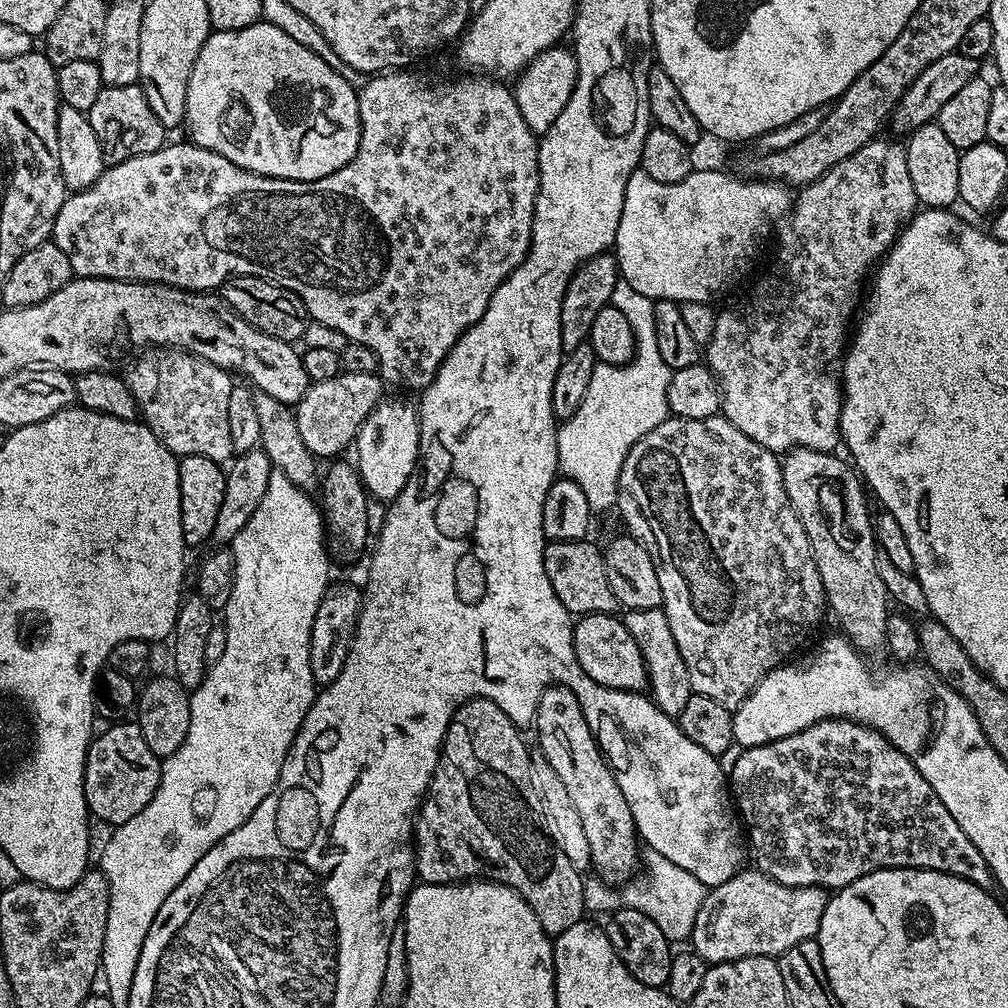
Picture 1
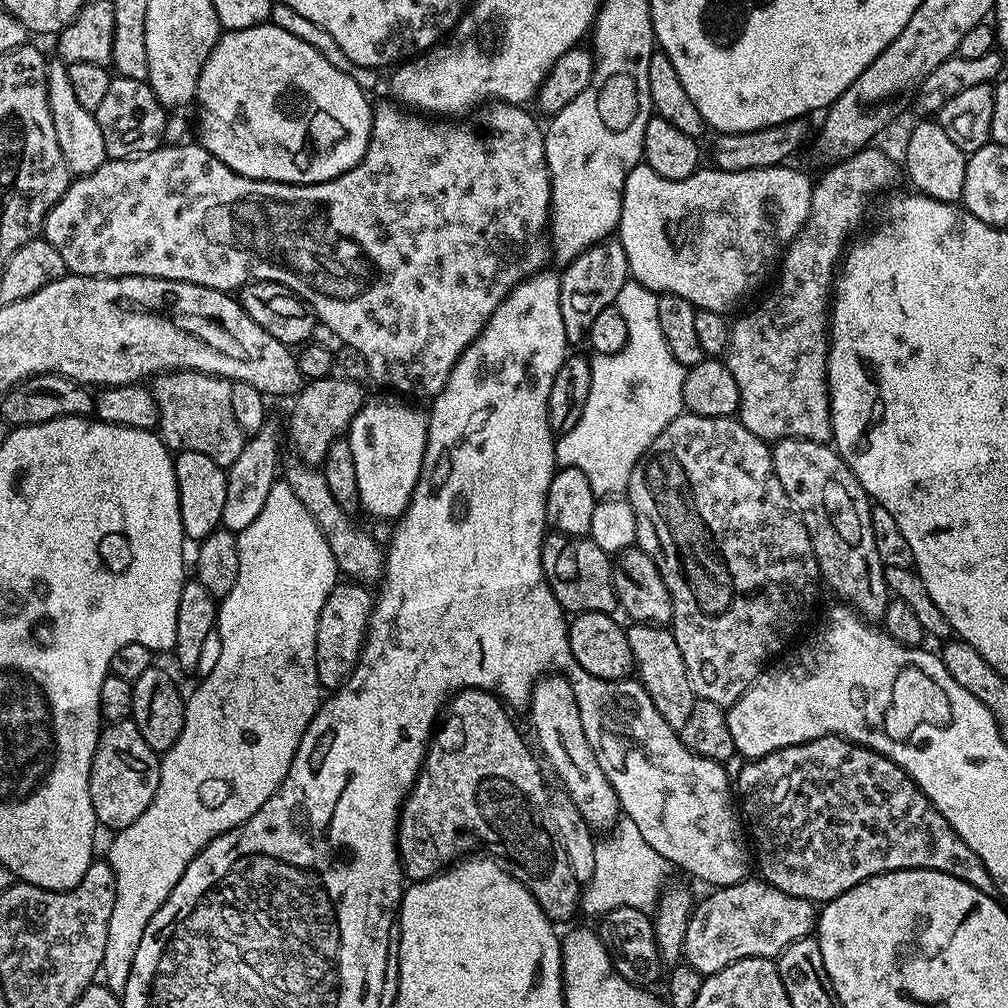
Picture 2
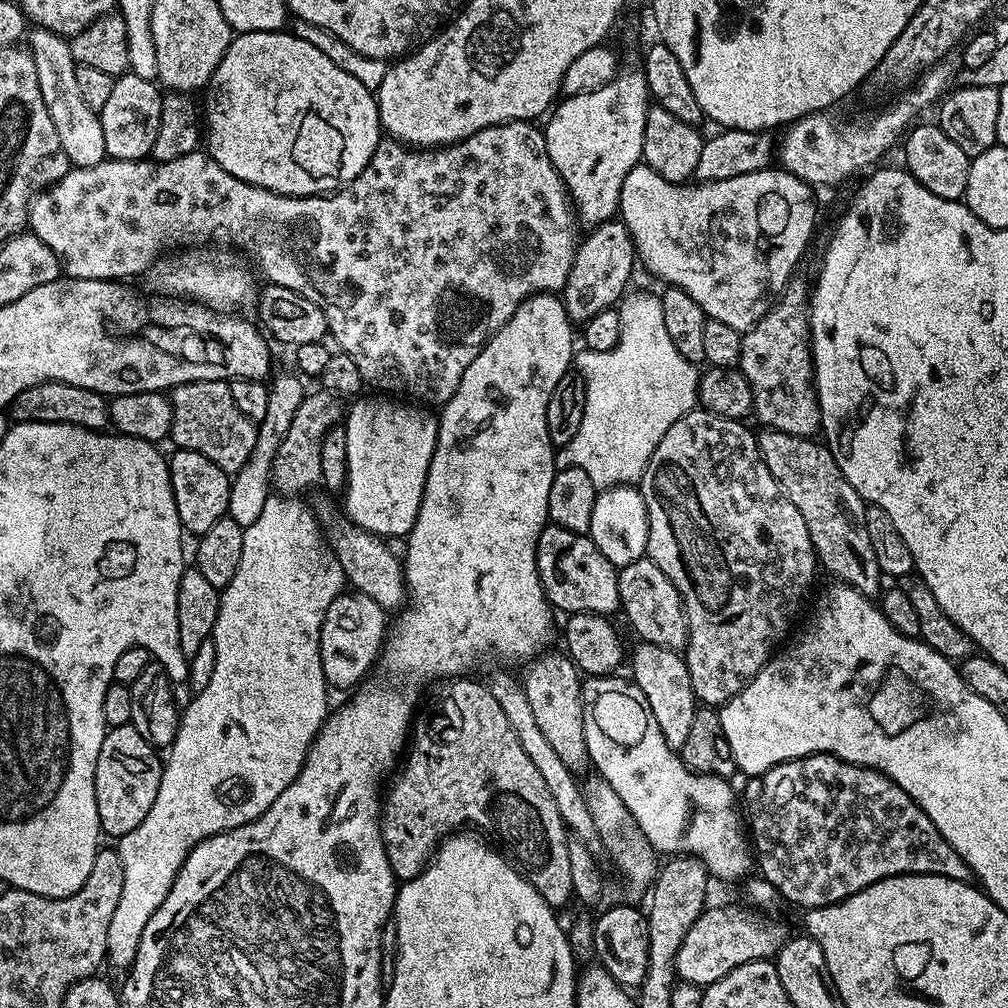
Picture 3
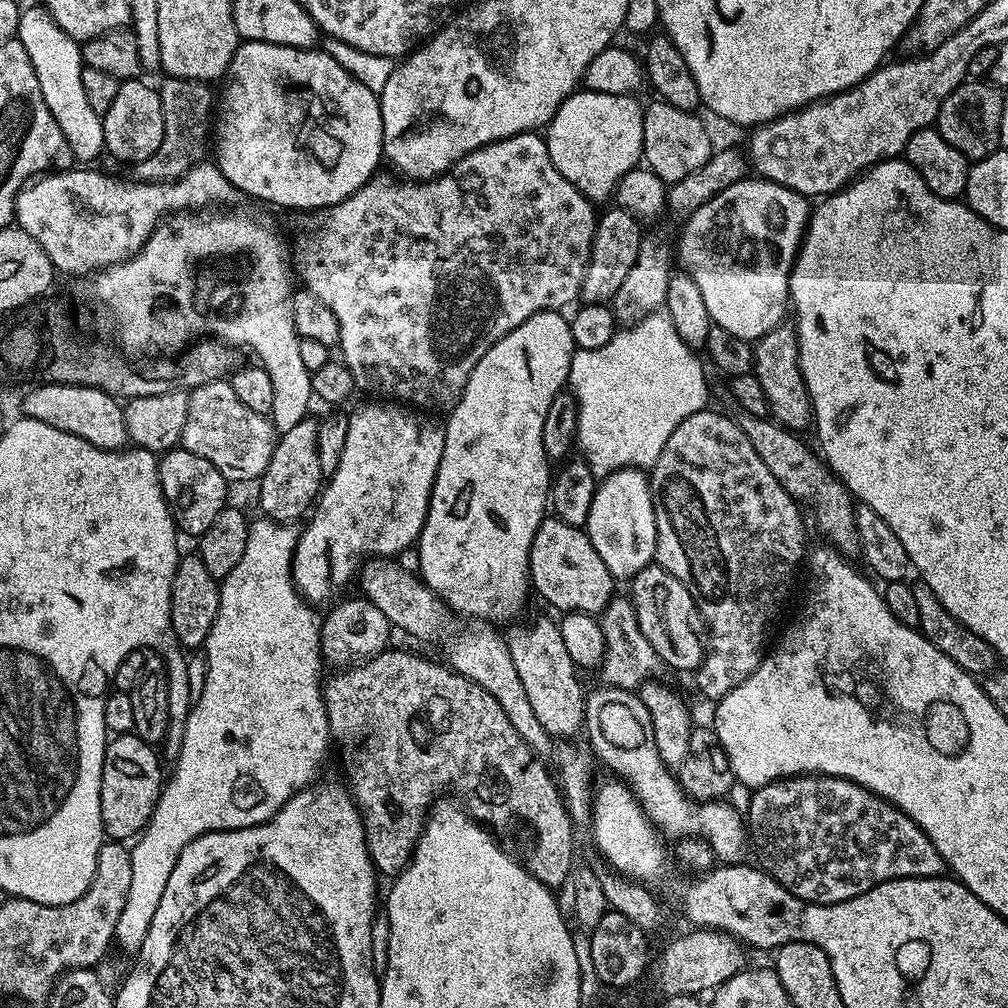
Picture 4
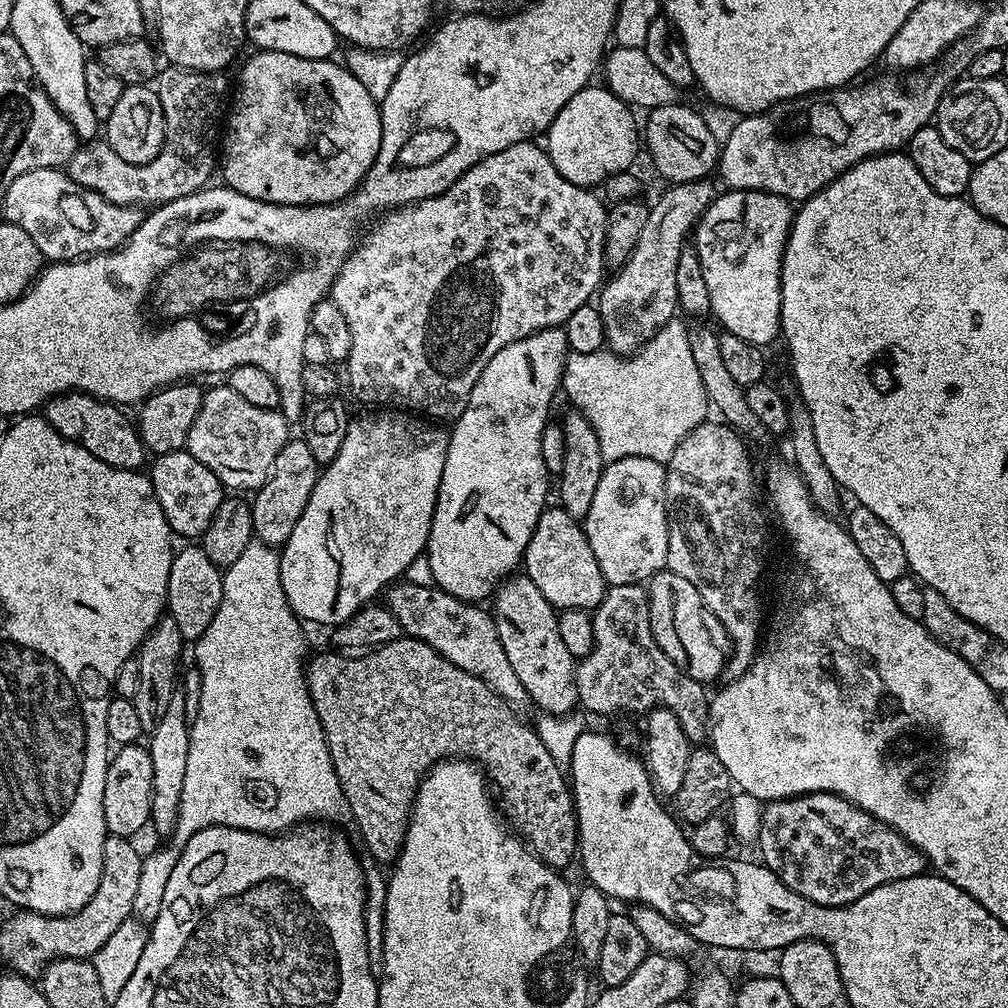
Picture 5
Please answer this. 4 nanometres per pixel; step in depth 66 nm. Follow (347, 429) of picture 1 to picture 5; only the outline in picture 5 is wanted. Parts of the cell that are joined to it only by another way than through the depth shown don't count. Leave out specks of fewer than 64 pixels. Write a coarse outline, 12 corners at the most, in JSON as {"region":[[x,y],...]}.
{"region":[[289,439],[250,500],[259,543],[287,542],[318,466]]}

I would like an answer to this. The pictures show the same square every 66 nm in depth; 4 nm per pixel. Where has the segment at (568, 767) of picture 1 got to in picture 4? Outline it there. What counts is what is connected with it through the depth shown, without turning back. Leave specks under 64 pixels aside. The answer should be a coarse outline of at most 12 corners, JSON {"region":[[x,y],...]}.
{"region":[[559,623],[506,639],[551,737],[585,727],[586,688]]}

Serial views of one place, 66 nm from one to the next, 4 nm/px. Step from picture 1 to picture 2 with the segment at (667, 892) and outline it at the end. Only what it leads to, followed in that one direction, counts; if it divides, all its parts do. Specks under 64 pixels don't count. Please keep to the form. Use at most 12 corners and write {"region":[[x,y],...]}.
{"region":[[626,815],[597,839],[581,913],[649,913],[667,860]]}

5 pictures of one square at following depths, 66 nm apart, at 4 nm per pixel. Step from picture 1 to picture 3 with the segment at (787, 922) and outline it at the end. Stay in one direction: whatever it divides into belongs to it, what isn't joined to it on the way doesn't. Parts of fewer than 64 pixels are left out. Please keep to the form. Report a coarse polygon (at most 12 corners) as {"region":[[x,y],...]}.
{"region":[[705,907],[676,955],[707,986],[775,957],[786,933],[742,909]]}

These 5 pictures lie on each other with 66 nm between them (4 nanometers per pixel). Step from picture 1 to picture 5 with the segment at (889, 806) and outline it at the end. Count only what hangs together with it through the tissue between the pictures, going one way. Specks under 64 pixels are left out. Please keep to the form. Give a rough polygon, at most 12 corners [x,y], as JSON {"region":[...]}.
{"region":[[833,792],[769,800],[759,859],[824,908],[925,871]]}

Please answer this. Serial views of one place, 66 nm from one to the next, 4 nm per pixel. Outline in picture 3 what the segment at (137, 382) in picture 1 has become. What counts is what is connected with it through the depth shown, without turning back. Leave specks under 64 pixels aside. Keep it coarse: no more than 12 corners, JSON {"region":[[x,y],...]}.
{"region":[[226,380],[171,389],[176,448],[246,466],[257,425]]}

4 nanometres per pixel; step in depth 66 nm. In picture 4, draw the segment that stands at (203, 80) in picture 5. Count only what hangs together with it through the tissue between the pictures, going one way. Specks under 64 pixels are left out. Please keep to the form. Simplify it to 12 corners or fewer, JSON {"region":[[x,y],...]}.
{"region":[[165,75],[164,137],[139,179],[167,182],[210,152],[214,92]]}

